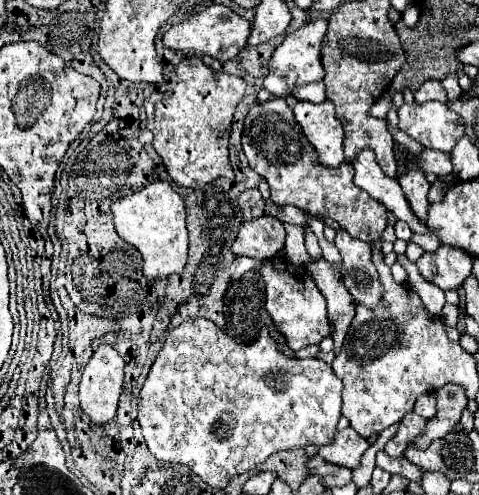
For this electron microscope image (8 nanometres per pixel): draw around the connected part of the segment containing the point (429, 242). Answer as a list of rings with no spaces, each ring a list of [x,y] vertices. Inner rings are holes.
[[[413,234],[411,241],[418,244],[425,252],[434,252],[438,246],[440,246],[440,242],[438,238],[434,234]]]

